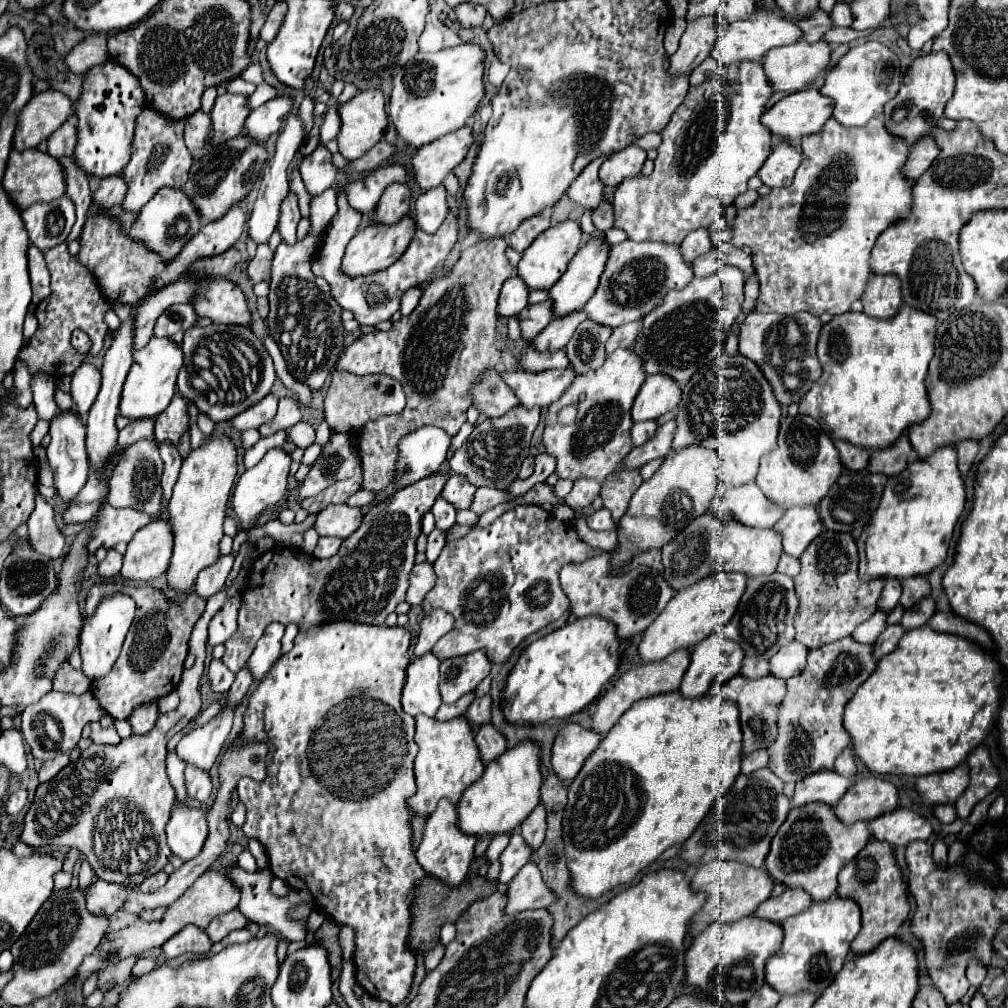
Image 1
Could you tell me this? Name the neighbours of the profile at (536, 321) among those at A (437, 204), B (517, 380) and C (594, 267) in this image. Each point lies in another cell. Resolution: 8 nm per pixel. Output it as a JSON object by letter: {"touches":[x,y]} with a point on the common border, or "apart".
{"A":"apart","B":"apart","C":{"touches":[551,307]}}

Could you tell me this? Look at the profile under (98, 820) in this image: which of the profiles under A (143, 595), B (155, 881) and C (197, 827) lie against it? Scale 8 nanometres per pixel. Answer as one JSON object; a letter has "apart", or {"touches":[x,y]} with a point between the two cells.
{"A":{"touches":[195,625]},"B":{"touches":[149,876]},"C":{"touches":[164,831]}}

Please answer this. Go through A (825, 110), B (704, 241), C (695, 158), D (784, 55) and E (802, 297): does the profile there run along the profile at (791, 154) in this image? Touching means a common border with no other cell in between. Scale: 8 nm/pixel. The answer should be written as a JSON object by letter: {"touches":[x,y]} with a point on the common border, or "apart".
{"A":{"touches":[787,142]},"B":"apart","C":{"touches":[766,158]},"D":"apart","E":{"touches":[795,172]}}

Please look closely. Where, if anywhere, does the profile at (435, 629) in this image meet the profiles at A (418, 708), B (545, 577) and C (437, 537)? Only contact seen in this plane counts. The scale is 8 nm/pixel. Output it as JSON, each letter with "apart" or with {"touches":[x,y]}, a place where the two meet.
{"A":{"touches":[421,656]},"B":{"touches":[446,632]},"C":"apart"}

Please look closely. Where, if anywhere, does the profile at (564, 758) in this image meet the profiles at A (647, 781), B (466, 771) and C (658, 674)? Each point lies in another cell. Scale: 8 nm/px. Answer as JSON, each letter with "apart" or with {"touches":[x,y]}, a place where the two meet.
{"A":{"touches":[585,761]},"B":"apart","C":{"touches":[593,731]}}

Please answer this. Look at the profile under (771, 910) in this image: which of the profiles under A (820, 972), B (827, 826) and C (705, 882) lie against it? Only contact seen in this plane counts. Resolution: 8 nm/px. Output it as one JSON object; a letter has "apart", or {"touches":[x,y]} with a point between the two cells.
{"A":{"touches":[797,913]},"B":{"touches":[803,890]},"C":{"touches":[760,904]}}

